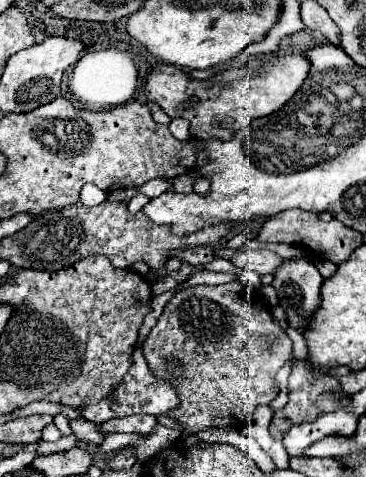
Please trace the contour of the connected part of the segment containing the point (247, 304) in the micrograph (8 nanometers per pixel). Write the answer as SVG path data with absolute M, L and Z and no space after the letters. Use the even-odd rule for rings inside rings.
M229 282L229 284L221 284L221 286L201 284L201 286L183 288L183 290L179 290L179 292L173 294L173 298L167 302L163 314L159 316L159 322L155 324L155 328L151 330L151 334L149 334L147 340L143 342L143 356L145 356L147 364L149 364L151 374L153 374L157 380L167 380L167 382L173 386L175 394L179 396L179 406L173 408L173 410L169 410L169 412L165 412L165 416L177 420L187 434L197 434L197 432L207 430L207 428L237 426L239 422L243 422L243 426L249 426L249 424L253 422L251 418L253 418L253 414L255 414L255 408L257 408L259 404L269 404L271 400L277 398L279 390L275 390L275 374L277 374L277 370L279 370L285 362L289 362L289 360L293 358L293 342L291 342L291 338L283 332L283 328L273 322L273 318L271 318L271 314L269 314L269 308L259 300L259 296L253 294L251 290L247 290L245 286L241 286L239 282ZM171 360L175 360L175 362L179 362L179 366L183 366L183 376L171 376L171 374L169 374L169 370L167 370L169 364L167 364L167 362L171 362Z

